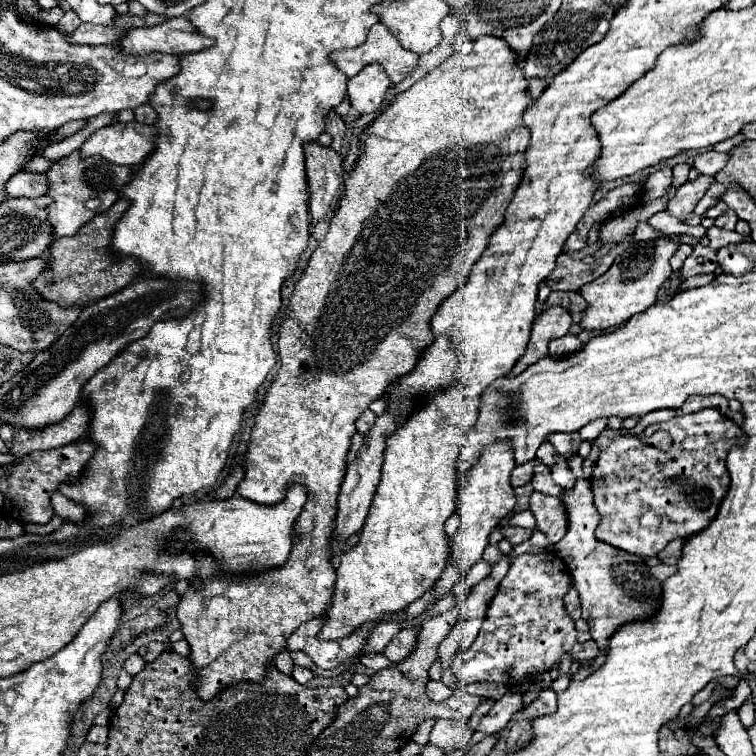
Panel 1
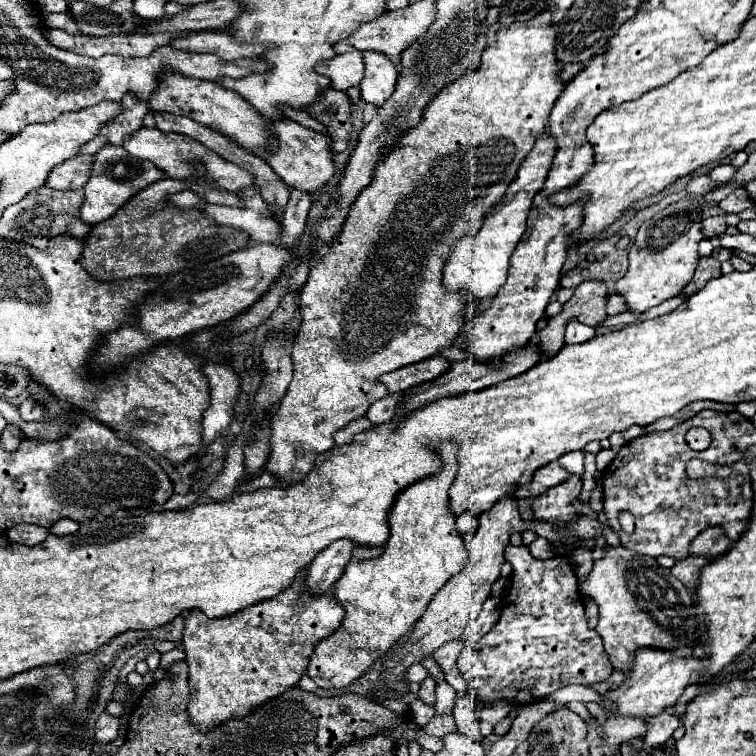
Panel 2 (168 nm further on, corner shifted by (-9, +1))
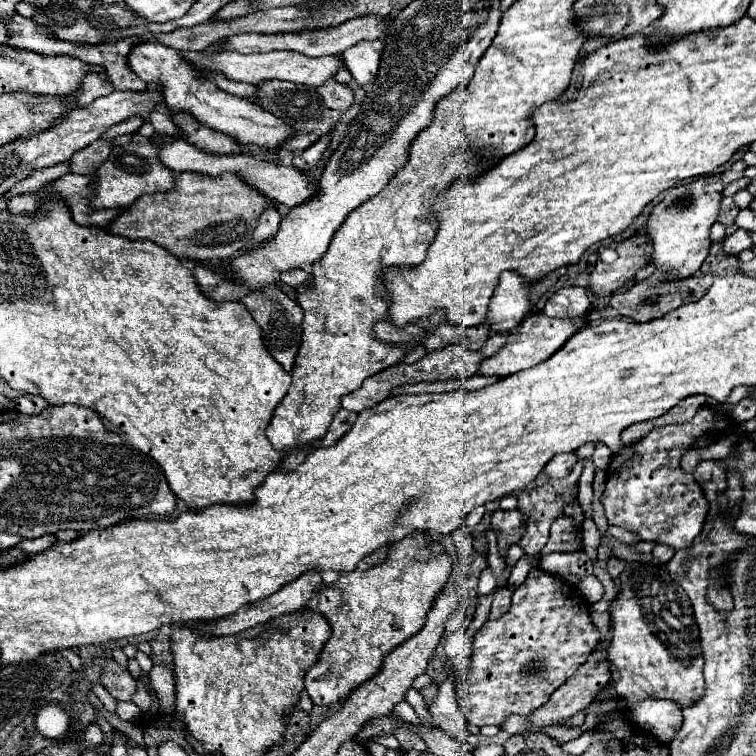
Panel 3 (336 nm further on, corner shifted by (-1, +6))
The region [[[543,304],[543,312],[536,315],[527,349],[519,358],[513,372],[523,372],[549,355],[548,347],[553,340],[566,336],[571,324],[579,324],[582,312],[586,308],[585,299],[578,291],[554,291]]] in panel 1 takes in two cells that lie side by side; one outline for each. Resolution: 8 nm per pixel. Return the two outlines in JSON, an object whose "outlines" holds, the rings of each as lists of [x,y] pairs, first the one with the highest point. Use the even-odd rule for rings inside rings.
{"outlines":[[[[554,291],[547,298],[547,302],[543,304],[543,311],[549,310],[554,305],[564,305],[570,316],[572,316],[572,323],[579,324],[581,321],[582,312],[586,308],[585,299],[578,295],[578,291],[566,292],[566,291]]],[[[554,305],[540,312],[534,320],[527,349],[519,358],[513,372],[523,372],[549,355],[548,347],[553,340],[566,336],[572,324],[572,316],[564,305]]]]}

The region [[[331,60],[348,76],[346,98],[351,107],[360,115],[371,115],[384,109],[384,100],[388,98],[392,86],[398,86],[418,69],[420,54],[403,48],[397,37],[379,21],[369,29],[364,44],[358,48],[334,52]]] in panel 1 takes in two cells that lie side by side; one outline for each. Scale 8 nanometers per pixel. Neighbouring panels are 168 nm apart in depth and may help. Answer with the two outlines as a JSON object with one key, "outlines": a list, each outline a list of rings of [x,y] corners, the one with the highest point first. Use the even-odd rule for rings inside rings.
{"outlines":[[[[379,21],[369,29],[364,44],[358,46],[358,48],[334,52],[332,53],[331,60],[333,60],[333,63],[336,64],[341,72],[348,76],[348,79],[359,74],[362,68],[365,68],[368,64],[380,64],[385,69],[387,76],[389,76],[392,86],[398,86],[400,82],[404,82],[411,73],[418,69],[420,54],[403,48],[397,37],[393,36],[389,28]]],[[[377,63],[368,64],[359,74],[348,79],[346,98],[360,115],[371,115],[384,109],[384,100],[391,88],[385,69]]]]}

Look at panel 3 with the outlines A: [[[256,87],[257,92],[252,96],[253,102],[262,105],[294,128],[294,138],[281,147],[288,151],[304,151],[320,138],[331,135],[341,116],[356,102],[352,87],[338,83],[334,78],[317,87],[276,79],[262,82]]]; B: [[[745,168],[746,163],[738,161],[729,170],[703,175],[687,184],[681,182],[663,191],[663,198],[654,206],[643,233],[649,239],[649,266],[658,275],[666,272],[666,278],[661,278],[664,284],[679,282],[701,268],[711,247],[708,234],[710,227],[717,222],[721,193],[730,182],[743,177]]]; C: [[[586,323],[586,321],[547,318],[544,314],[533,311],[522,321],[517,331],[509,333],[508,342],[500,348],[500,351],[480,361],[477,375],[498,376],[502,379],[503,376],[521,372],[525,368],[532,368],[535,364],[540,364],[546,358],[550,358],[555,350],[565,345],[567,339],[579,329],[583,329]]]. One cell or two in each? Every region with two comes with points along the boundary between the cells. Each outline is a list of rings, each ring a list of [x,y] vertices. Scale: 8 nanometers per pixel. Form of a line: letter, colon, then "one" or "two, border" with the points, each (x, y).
A: one
B: one
C: one

